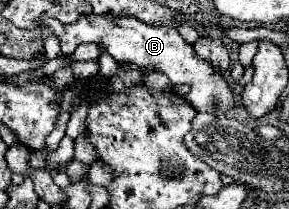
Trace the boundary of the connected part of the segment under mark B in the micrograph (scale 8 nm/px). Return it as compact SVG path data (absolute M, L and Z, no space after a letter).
M84 16L74 24L62 26L62 32L56 32L62 40L62 52L72 54L74 48L82 42L102 42L108 50L108 54L114 56L116 62L130 62L142 70L148 72L162 72L166 74L172 84L188 84L188 102L196 112L214 112L214 114L228 114L232 108L236 108L242 98L236 94L224 72L210 64L208 60L202 60L198 54L194 54L194 48L184 42L184 38L174 28L166 26L150 26L144 22L138 22L132 16Z

